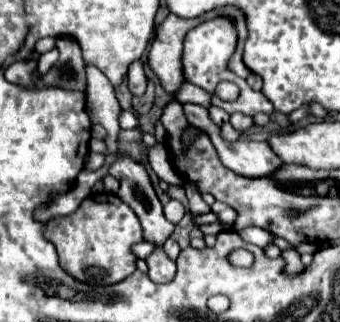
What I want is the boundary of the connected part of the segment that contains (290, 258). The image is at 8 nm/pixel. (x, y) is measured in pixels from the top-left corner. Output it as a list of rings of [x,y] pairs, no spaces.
[[[287,248],[287,250],[283,250],[283,252],[281,252],[281,256],[283,256],[283,260],[286,262],[284,269],[286,275],[294,276],[303,272],[303,268],[305,268],[305,266],[303,266],[301,256],[299,256],[299,252],[297,252],[297,250]]]

